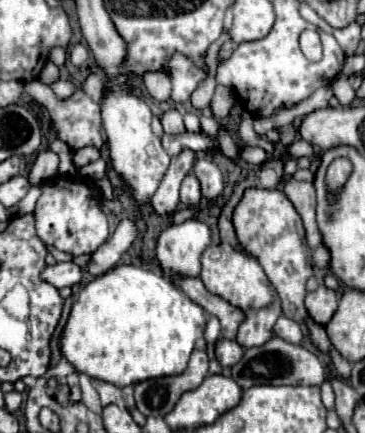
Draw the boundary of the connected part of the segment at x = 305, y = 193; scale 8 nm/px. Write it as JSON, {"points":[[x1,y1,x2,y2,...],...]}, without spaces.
{"points":[[291,178,285,184,285,196,291,200,291,204,295,206,295,210,299,212,303,220,309,248,311,250,317,248,321,244,321,234,315,222,315,186,313,182,297,182]]}

